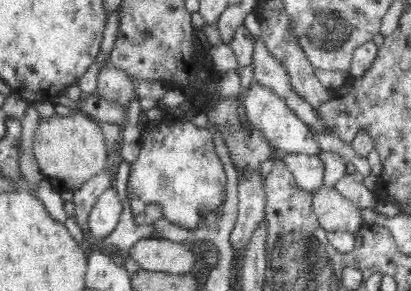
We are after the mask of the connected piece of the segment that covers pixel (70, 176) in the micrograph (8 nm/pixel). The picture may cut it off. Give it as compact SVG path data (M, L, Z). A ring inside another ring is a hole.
M83 113L70 116L54 114L41 119L33 133L32 154L52 188L61 193L77 189L95 178L109 164L109 154L103 132L98 124Z

